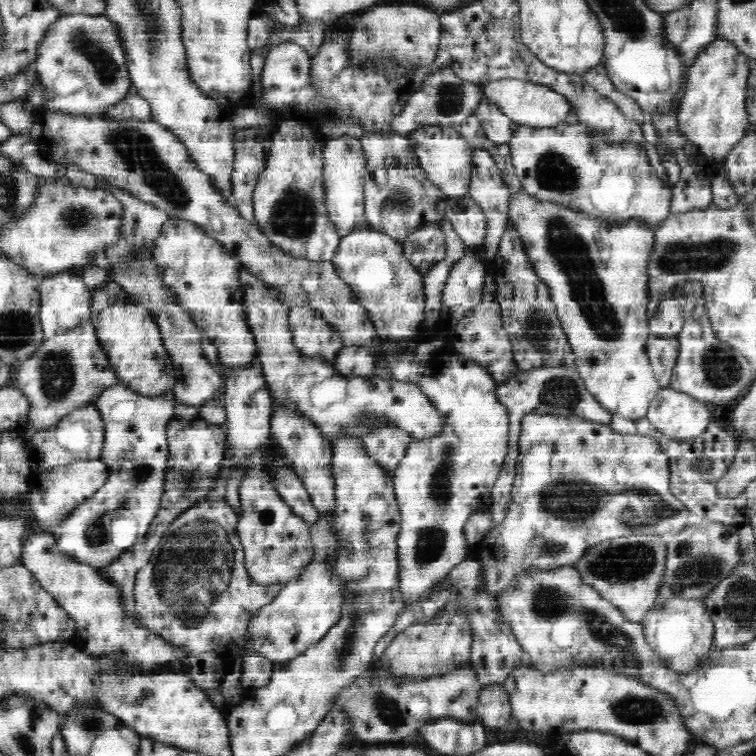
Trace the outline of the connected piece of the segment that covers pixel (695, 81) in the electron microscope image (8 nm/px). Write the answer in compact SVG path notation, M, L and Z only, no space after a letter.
M717 37L708 48L700 52L694 64L688 68L677 124L681 136L685 136L699 149L706 156L707 162L722 164L725 156L744 138L751 126L745 104L750 73L750 58L723 37Z

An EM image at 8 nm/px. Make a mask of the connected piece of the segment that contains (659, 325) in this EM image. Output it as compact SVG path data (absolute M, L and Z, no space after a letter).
M668 296L659 302L655 315L650 319L649 334L657 337L676 337L685 324L684 296Z

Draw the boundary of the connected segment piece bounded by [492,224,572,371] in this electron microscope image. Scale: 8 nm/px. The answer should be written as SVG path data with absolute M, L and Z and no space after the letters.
M508 224L499 245L499 252L492 261L492 276L497 289L497 302L501 309L503 327L510 336L515 363L521 371L540 367L563 366L566 354L572 354L572 347L562 332L551 292L536 274L535 265L520 241L519 231L514 224Z

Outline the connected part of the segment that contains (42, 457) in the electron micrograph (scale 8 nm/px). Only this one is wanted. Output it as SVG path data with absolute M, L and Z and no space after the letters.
M94 404L80 407L67 414L55 427L38 431L26 445L32 465L39 470L72 464L76 460L100 459L104 446L105 424Z

